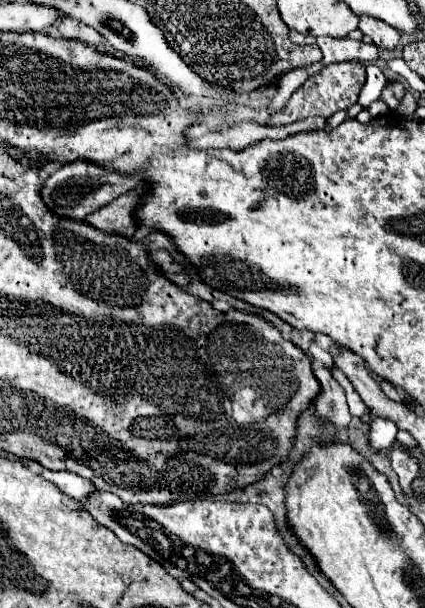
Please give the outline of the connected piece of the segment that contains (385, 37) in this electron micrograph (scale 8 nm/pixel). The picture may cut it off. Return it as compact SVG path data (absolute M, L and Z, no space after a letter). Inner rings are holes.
M361 17L359 29L381 49L395 49L401 43L401 35L393 27L383 21L373 21L373 17Z

